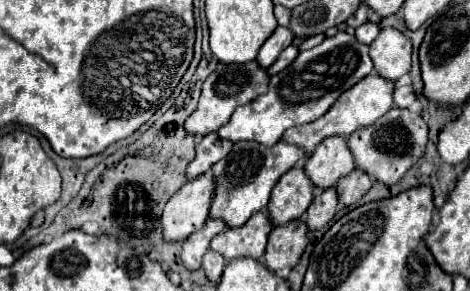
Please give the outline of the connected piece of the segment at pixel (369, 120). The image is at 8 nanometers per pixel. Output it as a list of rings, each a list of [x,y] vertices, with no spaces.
[[[373,72],[373,74],[365,76],[363,80],[359,80],[353,88],[343,92],[343,96],[339,96],[339,100],[329,108],[327,116],[321,116],[319,120],[315,120],[311,124],[303,124],[299,128],[287,130],[283,134],[283,140],[289,142],[289,144],[297,144],[307,154],[311,154],[317,148],[317,144],[321,144],[325,138],[329,138],[329,136],[349,136],[355,130],[377,122],[379,116],[385,116],[393,108],[393,92],[395,92],[395,82],[391,82],[391,80]]]

